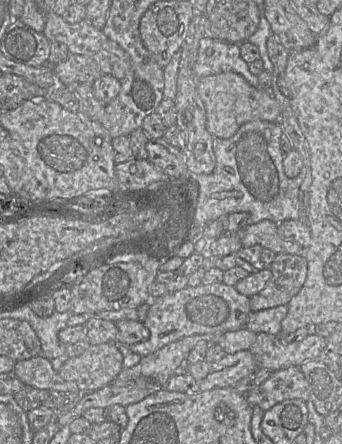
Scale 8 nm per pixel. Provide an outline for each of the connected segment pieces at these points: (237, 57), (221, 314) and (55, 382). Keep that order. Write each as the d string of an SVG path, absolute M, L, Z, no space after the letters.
M204 37L199 42L194 73L203 78L223 72L242 75L252 86L260 88L258 76L249 70L249 64L241 57L240 44Z
M222 282L200 284L196 287L187 286L150 300L147 316L143 321L150 331L150 337L147 341L131 345L130 348L134 353L144 357L187 336L198 334L221 336L226 332L245 328L251 313L250 297L240 294L234 286Z
M42 354L17 361L13 373L26 386L55 390L60 393L80 392L76 383L65 380Z

